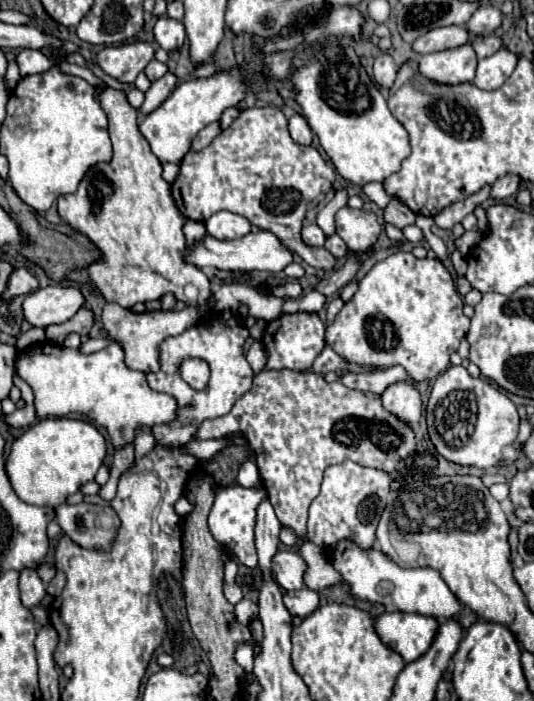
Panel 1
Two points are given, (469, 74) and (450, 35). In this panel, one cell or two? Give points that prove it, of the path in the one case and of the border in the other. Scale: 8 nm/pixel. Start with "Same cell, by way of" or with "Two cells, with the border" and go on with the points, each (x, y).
Two cells, with the border (419, 56), (440, 52), (441, 50), (450, 50), (470, 42)

